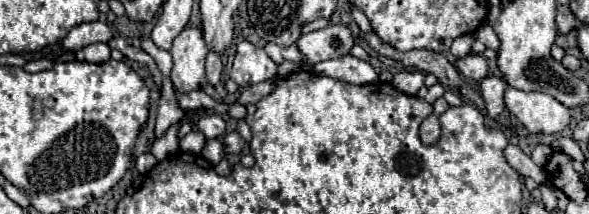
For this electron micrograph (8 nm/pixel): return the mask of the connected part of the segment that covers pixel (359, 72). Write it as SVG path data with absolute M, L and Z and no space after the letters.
M352 55L320 61L314 65L316 75L326 75L344 83L352 85L368 85L368 83L378 83L378 73L370 67L368 61L362 61Z

